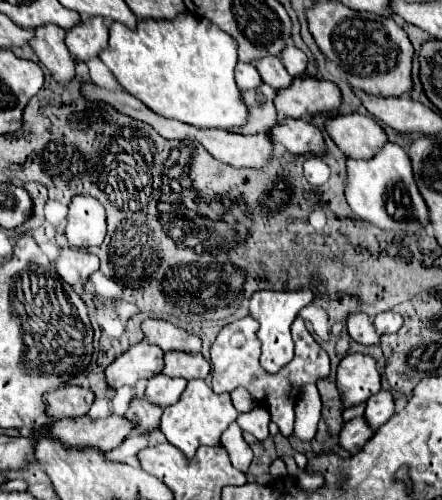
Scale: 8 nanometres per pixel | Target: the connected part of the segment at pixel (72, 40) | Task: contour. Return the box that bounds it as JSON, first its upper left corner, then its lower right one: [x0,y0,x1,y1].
[65,16,109,62]

